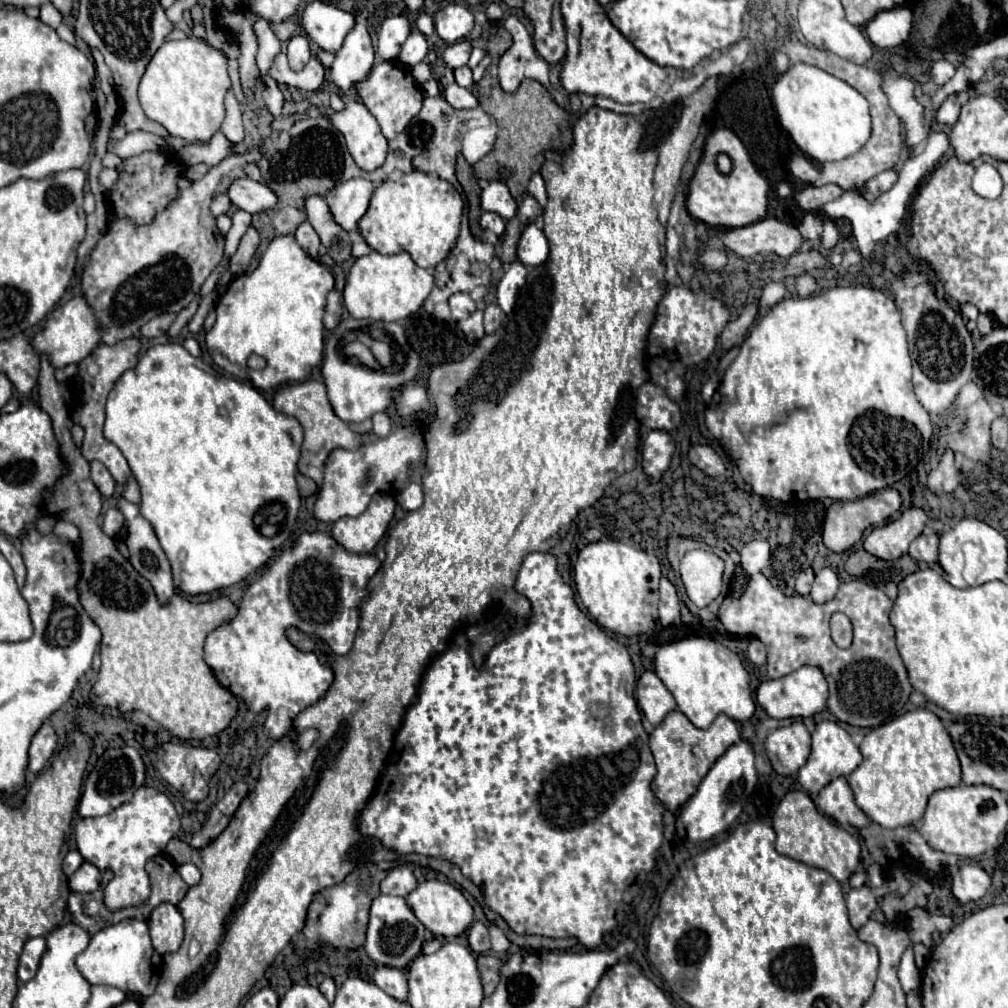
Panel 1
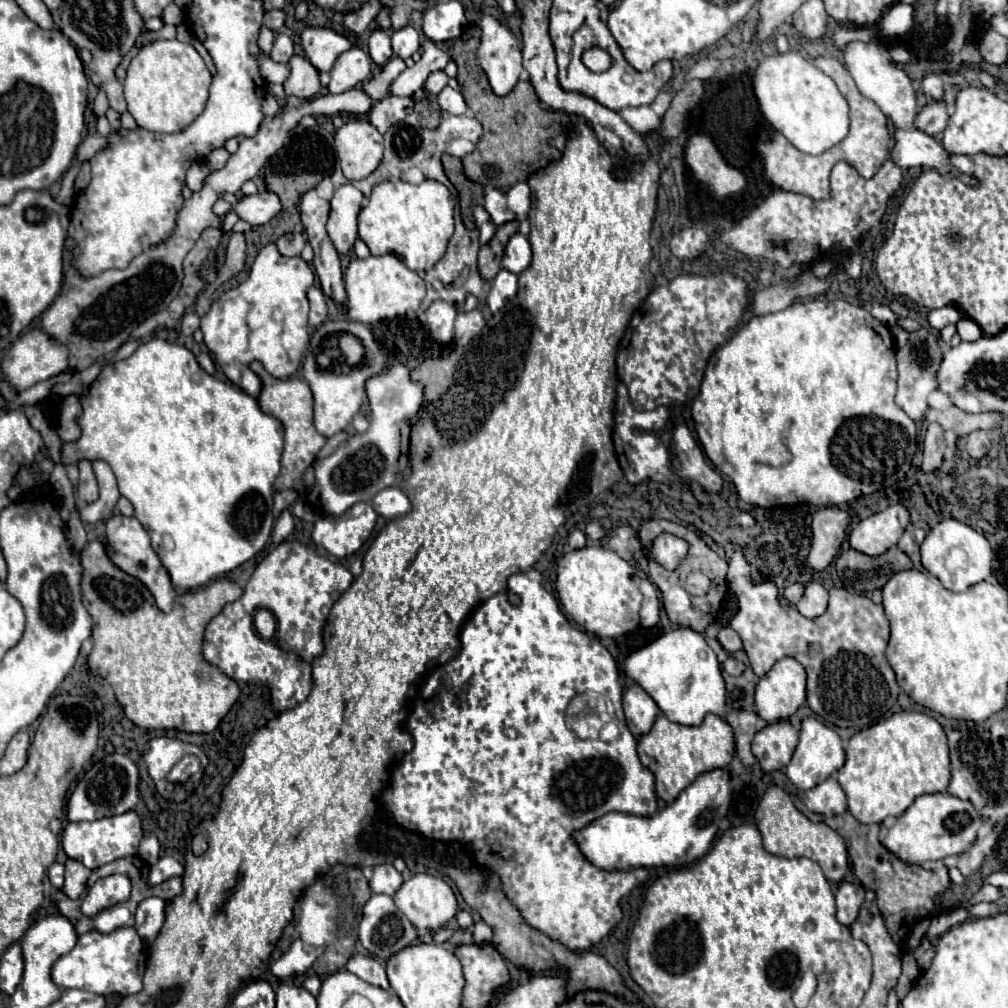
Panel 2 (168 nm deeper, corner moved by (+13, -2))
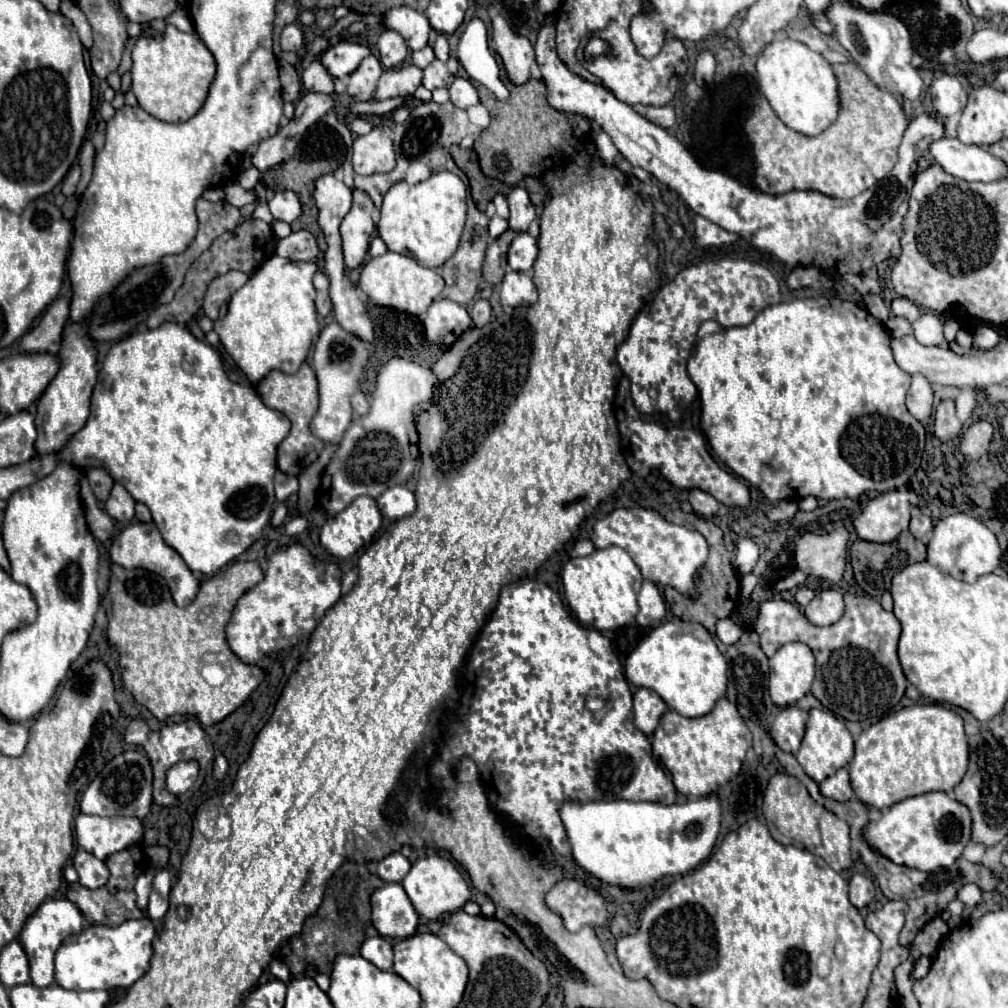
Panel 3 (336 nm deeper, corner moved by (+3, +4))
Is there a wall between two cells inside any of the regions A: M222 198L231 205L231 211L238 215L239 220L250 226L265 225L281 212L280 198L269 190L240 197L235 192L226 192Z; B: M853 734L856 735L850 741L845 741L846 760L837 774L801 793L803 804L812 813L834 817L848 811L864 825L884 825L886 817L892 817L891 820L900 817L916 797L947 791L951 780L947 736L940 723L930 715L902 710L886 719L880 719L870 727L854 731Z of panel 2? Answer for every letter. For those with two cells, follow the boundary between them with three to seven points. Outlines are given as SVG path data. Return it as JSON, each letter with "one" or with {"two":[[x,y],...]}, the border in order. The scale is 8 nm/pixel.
{"A":"one","B":{"two":[[836,775],[836,780],[845,794],[847,810]]}}

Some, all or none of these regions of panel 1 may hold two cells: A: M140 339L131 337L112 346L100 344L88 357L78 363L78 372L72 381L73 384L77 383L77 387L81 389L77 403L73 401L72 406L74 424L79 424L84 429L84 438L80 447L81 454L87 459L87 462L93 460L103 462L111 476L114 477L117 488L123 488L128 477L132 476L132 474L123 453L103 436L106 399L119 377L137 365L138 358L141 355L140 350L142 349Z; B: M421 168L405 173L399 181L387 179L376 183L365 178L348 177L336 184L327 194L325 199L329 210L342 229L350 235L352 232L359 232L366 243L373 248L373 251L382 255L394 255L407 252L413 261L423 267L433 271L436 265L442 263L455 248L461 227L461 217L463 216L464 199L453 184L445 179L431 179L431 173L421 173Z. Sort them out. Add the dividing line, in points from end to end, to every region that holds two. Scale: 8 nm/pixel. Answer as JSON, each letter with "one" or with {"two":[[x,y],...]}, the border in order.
{"A":"one","B":{"two":[[376,185],[370,197],[368,207],[357,223],[358,231]]}}

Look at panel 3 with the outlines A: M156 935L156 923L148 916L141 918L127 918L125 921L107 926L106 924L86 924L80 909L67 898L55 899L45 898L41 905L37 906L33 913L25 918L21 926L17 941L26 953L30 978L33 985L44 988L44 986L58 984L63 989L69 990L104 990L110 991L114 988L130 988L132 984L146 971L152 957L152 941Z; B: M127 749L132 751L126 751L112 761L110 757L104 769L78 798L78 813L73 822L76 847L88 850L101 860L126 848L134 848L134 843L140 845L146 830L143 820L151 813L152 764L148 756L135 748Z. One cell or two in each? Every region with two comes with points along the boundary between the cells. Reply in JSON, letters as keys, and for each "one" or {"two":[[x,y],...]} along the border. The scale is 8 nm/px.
{"A":{"two":[[86,925],[79,932],[70,934],[55,950],[53,956],[55,983]]},"B":{"two":[[78,812],[104,816],[134,816],[142,821]]}}

